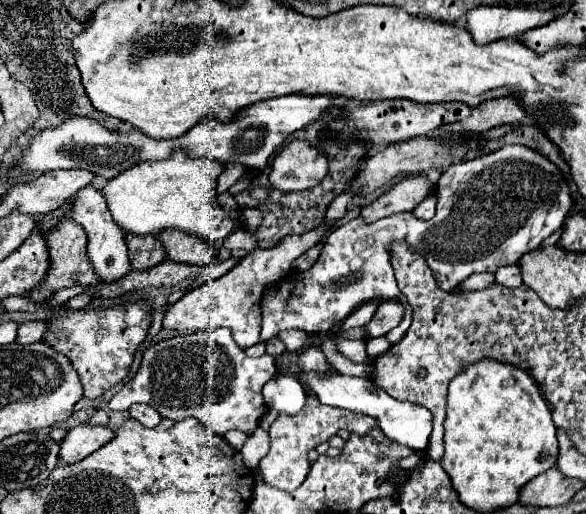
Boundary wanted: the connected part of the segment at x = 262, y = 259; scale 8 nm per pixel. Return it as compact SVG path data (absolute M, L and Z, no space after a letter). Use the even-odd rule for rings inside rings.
M317 227L309 233L303 235L291 235L287 239L281 239L277 247L271 249L255 249L247 253L231 271L227 271L223 277L213 279L211 283L203 283L201 287L189 291L183 295L177 303L169 305L163 317L163 327L175 329L175 331L185 331L185 333L195 333L195 331L205 331L205 329L217 329L217 327L229 327L233 331L235 343L239 347L251 347L259 343L259 331L261 331L261 299L265 289L271 283L281 281L289 269L291 263L307 249L311 249L323 233L329 227Z

